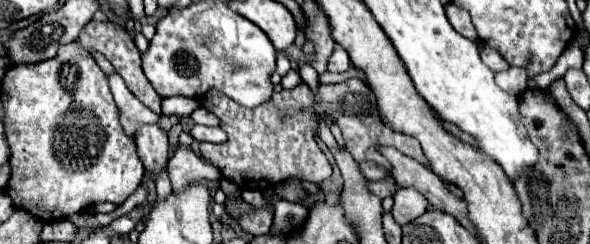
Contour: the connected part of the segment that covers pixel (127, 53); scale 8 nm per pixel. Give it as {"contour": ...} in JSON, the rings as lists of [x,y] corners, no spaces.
{"contour":[[[91,21],[91,23],[87,23],[85,29],[81,31],[79,41],[81,41],[83,47],[91,47],[91,49],[103,53],[103,55],[113,63],[115,71],[125,79],[125,85],[135,93],[135,97],[137,97],[143,105],[147,105],[153,113],[161,115],[161,97],[157,97],[155,89],[149,85],[147,77],[143,75],[143,69],[141,69],[141,53],[139,53],[139,49],[135,47],[133,37],[131,37],[119,23],[115,23],[115,21],[109,21],[109,23]]]}

